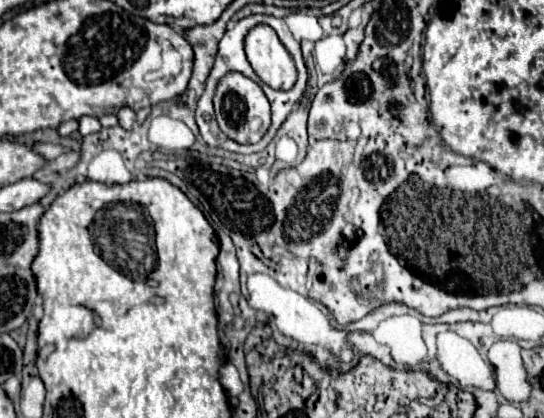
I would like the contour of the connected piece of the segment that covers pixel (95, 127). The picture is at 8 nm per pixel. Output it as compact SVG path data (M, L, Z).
M82 116L78 120L78 132L82 136L88 136L88 134L94 134L94 132L100 132L100 120L96 116Z

